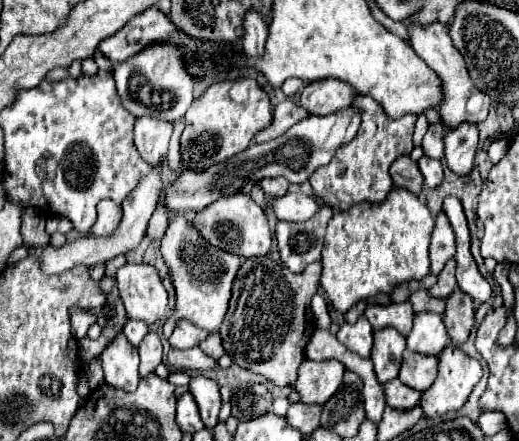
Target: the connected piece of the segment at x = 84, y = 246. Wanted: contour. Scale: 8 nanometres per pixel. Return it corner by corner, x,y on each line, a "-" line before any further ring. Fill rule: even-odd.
160,164
154,166
152,174
148,174
146,178
142,178
142,182
132,190
132,194
122,202
124,206
124,218
118,226
118,230
110,236
80,236
76,240
70,240
66,242
66,246
62,248
52,248
52,246
42,246
42,248
36,248
36,246
30,246
28,248
28,256
36,256
38,262
40,262
40,270
44,274
62,274
74,266
94,266
94,264
100,264
100,262
106,262
118,254
126,254
130,250
134,250
140,240
144,238
146,234
146,226
148,226
148,220
152,216
152,212
156,210
156,204
160,200
164,192
164,186
162,186
162,180
160,180

